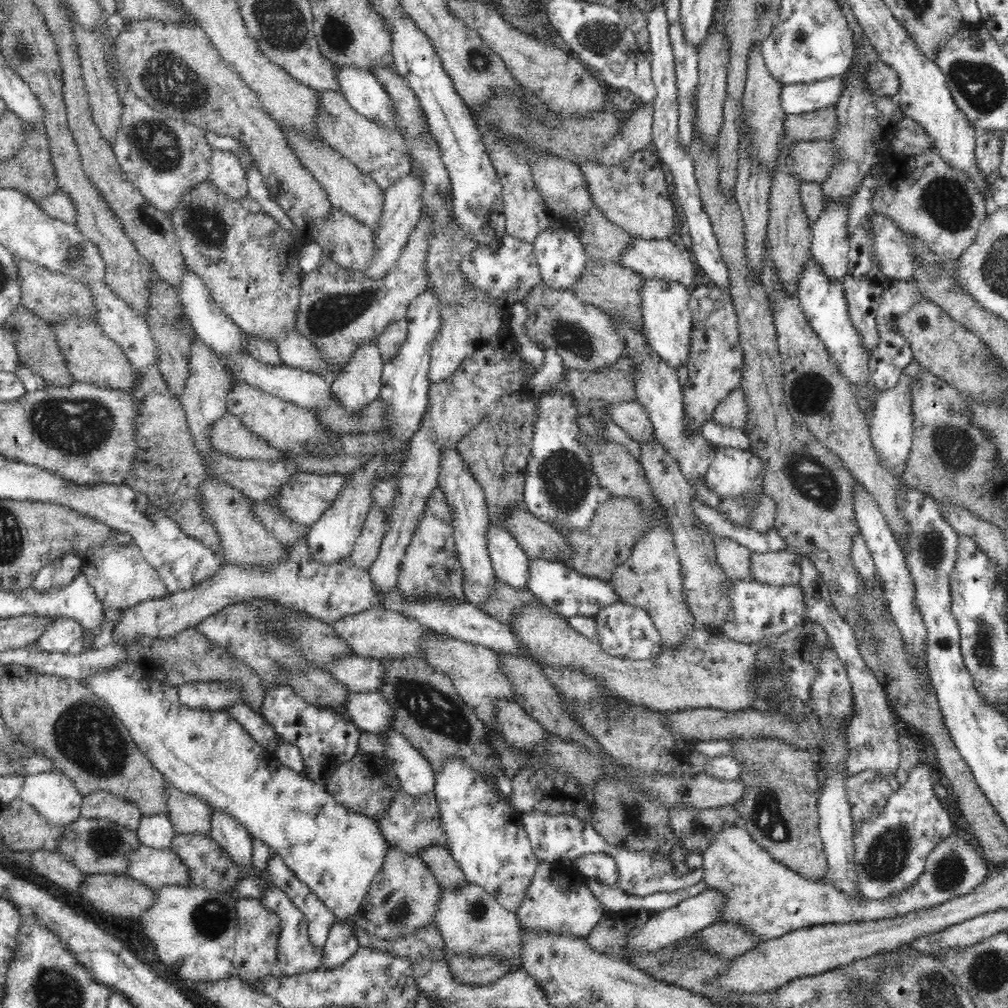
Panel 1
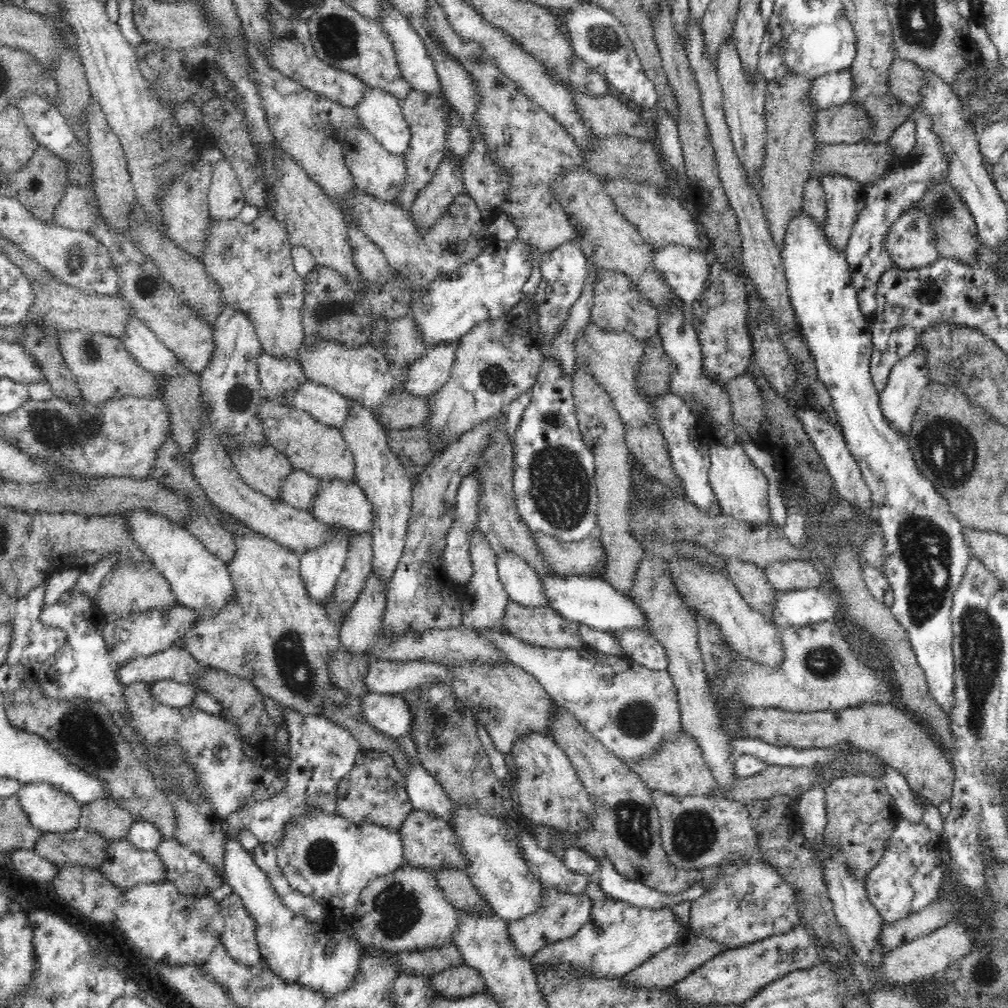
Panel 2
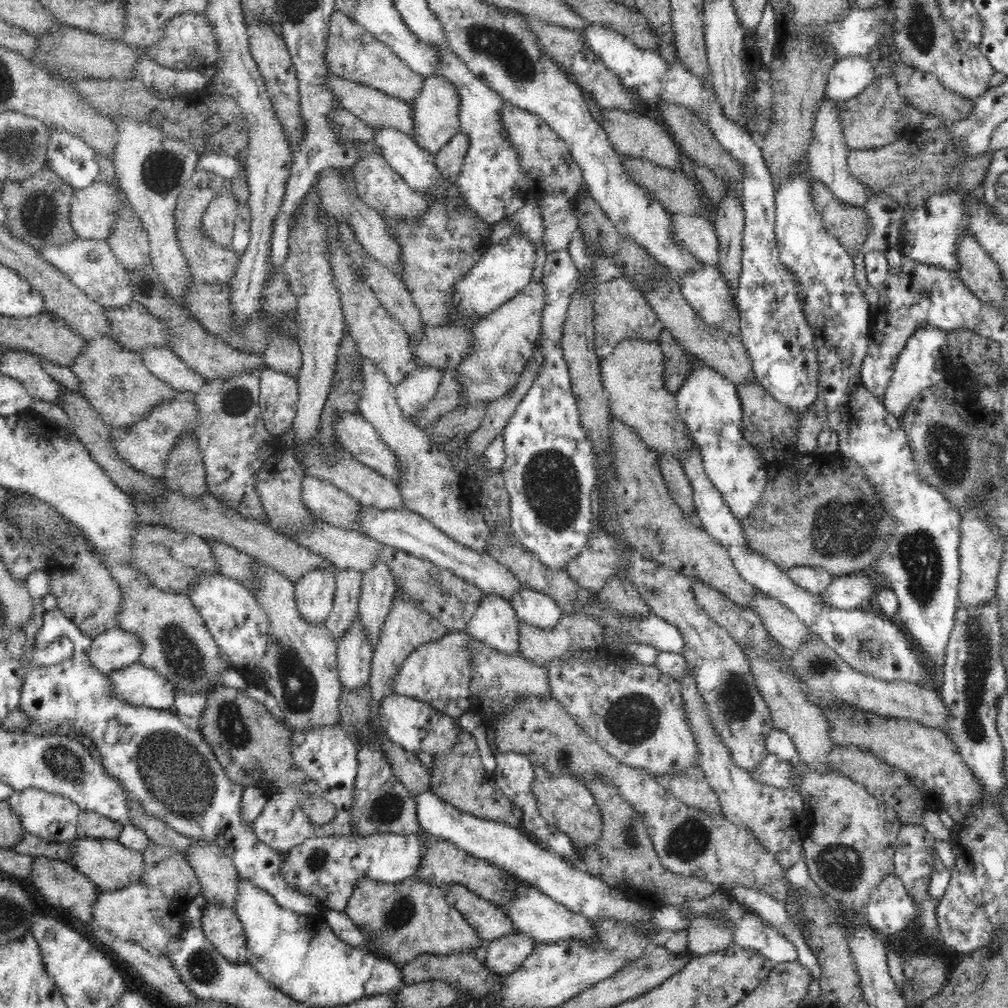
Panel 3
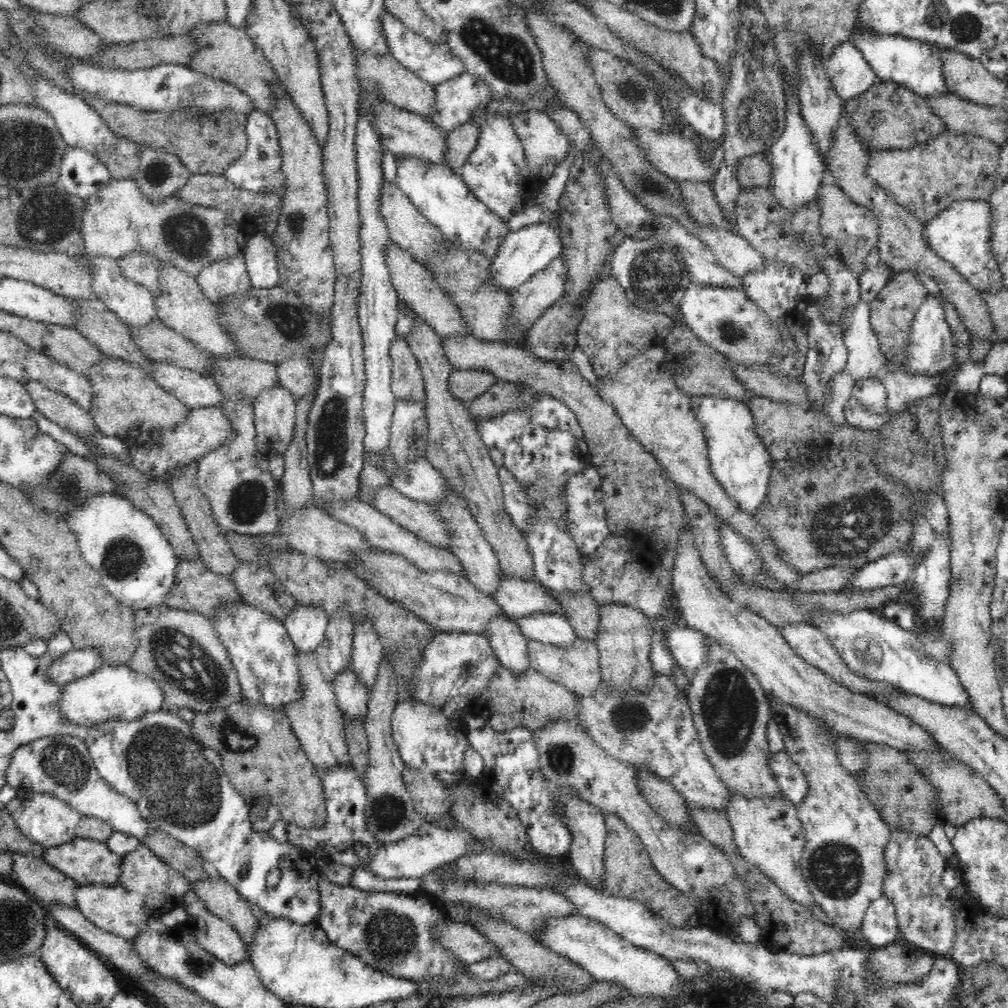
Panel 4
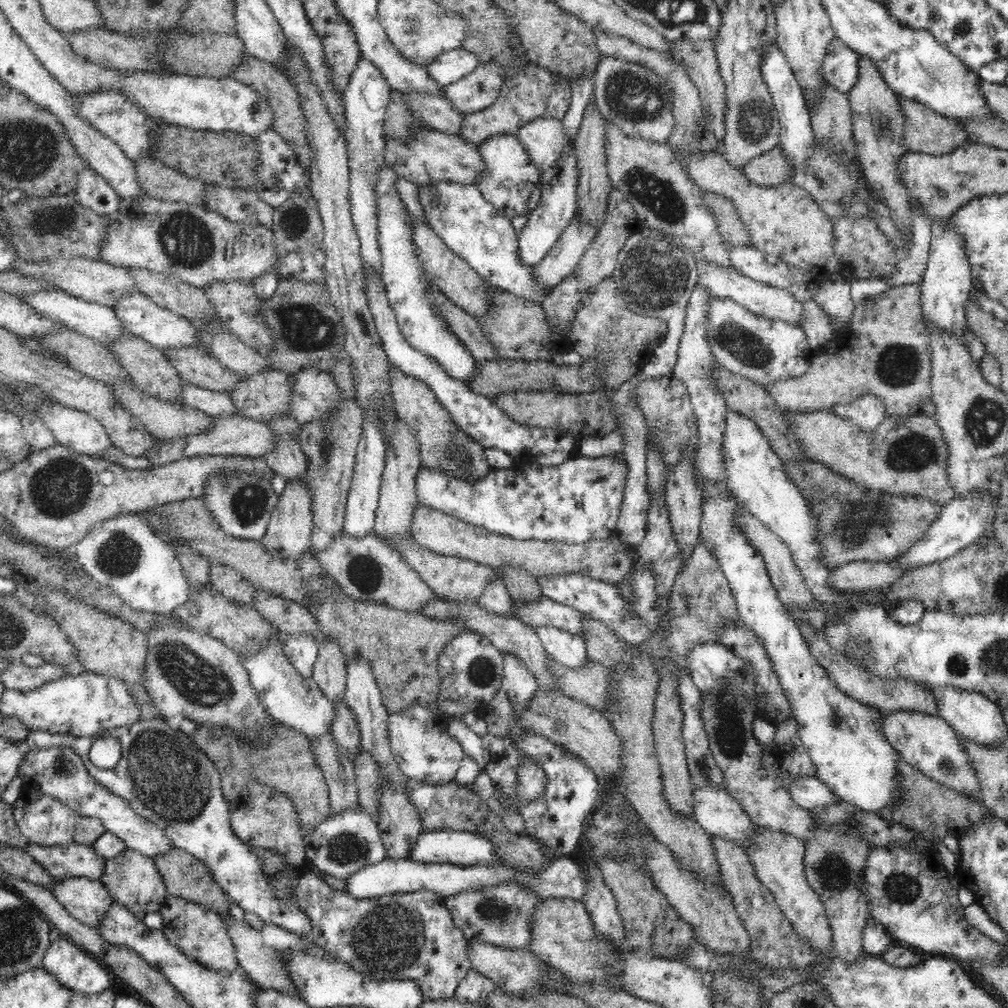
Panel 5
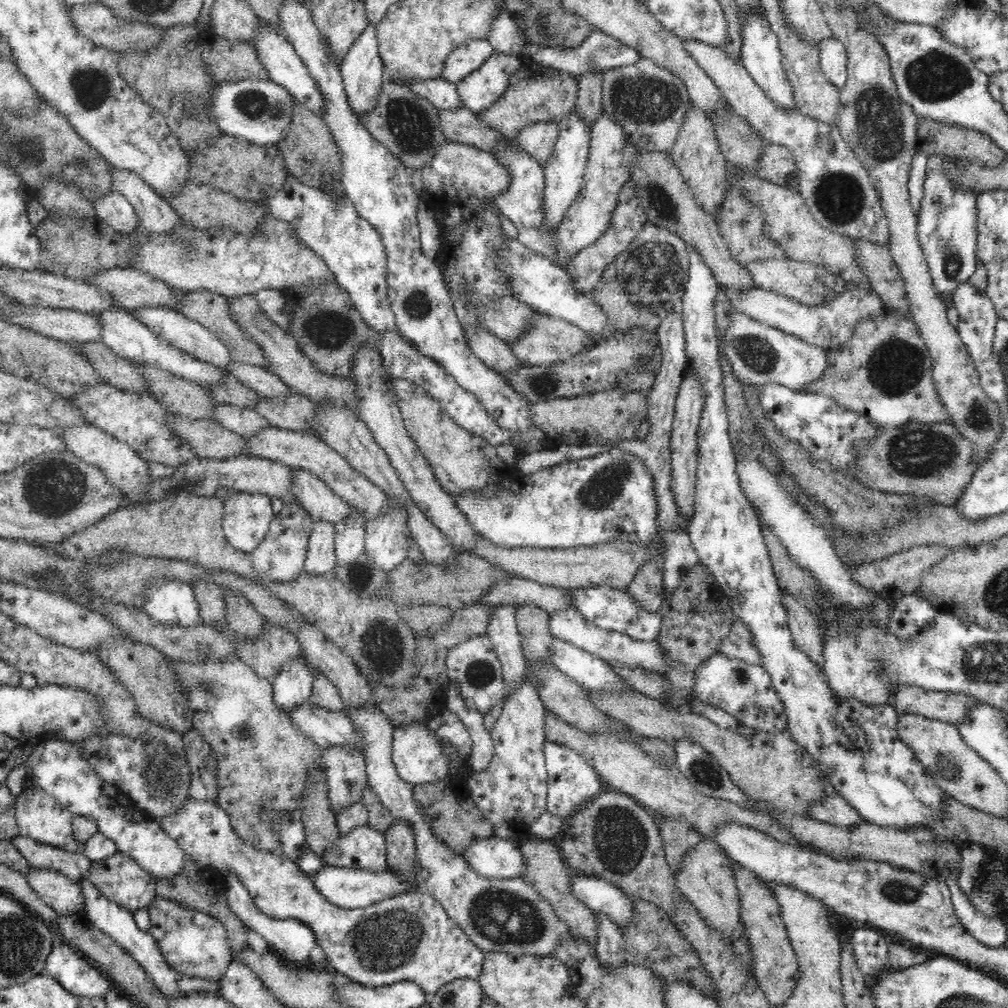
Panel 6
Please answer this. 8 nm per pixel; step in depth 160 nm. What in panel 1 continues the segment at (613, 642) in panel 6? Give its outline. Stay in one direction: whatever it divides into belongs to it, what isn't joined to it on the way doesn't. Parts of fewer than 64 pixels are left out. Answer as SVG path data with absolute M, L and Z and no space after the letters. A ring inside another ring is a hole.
M298 472L292 476L292 480L282 486L280 494L270 498L268 503L272 507L280 508L282 515L288 517L290 521L298 522L306 527L311 527L314 522L318 522L322 518L322 514L334 504L334 500L340 496L344 484L348 480L348 475L343 475L340 473L334 474L316 474L316 473L304 473Z

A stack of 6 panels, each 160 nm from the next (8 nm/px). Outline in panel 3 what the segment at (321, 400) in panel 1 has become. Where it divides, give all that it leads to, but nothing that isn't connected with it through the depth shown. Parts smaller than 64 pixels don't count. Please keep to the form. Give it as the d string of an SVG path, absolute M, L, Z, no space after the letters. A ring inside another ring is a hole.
M360 414L347 415L335 423L340 443L353 457L398 485L404 469L394 456L394 451L382 441L382 437Z

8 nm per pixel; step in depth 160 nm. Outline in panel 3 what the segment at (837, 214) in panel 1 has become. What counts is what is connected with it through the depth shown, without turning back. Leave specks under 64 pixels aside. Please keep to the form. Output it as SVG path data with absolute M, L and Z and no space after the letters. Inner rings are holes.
M822 97L814 113L814 128L811 130L811 143L807 150L807 162L811 176L823 182L830 188L836 200L842 201L852 207L863 207L869 200L870 191L848 170L849 147L846 146L840 115L836 109L836 102L828 97Z

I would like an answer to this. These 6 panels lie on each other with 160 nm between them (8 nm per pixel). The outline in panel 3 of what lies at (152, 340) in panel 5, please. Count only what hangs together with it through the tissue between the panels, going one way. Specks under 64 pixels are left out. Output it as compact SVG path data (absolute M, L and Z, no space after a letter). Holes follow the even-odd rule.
M77 237L70 244L52 244L39 252L44 260L64 273L79 290L102 307L121 308L135 300L130 275L107 241L82 240Z

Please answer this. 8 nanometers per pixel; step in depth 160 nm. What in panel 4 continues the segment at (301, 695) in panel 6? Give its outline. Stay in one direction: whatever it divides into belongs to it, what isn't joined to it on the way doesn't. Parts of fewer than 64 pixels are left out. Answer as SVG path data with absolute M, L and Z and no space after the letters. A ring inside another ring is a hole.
M296 604L294 612L288 614L284 625L300 654L315 652L322 644L329 618L330 616L315 606Z

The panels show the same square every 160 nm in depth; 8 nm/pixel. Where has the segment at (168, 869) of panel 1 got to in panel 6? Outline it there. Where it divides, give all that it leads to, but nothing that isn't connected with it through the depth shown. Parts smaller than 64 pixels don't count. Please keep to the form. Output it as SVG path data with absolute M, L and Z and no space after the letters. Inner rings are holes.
M18 835L11 840L22 856L35 869L46 869L59 872L70 880L85 878L91 862L82 852L66 852L52 845L38 843L32 838Z

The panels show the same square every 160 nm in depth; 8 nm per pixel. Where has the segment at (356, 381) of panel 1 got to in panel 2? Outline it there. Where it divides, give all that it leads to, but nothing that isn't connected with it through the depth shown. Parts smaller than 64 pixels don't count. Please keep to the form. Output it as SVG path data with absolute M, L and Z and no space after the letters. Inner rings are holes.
M349 400L350 417L347 419L343 439L347 442L355 458L357 484L364 489L368 501L374 507L374 529L372 570L379 582L388 582L398 569L405 549L414 485L407 477L396 453L390 449L386 429L378 422L372 410L355 400Z

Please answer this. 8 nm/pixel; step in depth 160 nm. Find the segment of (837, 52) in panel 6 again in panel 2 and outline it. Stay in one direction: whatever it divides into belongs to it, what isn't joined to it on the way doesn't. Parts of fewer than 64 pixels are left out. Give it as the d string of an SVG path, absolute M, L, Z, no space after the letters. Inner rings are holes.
M850 68L823 74L813 80L813 86L808 92L808 101L816 110L826 110L831 106L840 106L852 98L855 88L854 78Z

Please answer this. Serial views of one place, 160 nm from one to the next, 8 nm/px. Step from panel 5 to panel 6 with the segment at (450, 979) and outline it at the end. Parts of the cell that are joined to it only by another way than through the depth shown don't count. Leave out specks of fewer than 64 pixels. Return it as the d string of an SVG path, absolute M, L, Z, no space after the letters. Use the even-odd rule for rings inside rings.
M190 797L186 800L186 804L180 807L175 813L163 816L161 819L156 819L155 822L160 825L160 829L162 829L166 835L174 838L174 841L178 842L179 847L185 852L186 857L193 860L200 868L212 868L220 873L223 873L224 868L227 868L228 872L226 872L226 876L228 874L238 876L242 881L242 884L248 889L252 899L256 902L256 907L258 910L262 911L262 913L276 920L296 919L306 923L312 931L314 931L317 944L319 944L326 953L328 966L333 966L340 974L350 977L352 981L357 981L368 988L378 988L379 986L390 985L402 981L415 982L424 989L426 1000L431 1001L433 994L436 994L436 991L440 987L443 987L447 982L458 979L477 980L480 974L482 974L482 964L484 964L486 952L478 948L478 946L468 938L468 935L462 928L460 928L457 923L448 916L448 913L442 909L442 905L430 895L430 892L424 893L423 890L410 890L404 895L397 895L393 898L376 902L371 906L358 909L340 908L324 899L320 892L316 890L310 875L304 871L300 871L294 860L286 858L285 854L276 855L268 851L256 850L251 844L248 844L246 841L242 840L242 838L238 837L232 827L231 818L228 816L228 813L222 807L217 806L217 804L210 800L207 802L198 802L198 800L194 800Z

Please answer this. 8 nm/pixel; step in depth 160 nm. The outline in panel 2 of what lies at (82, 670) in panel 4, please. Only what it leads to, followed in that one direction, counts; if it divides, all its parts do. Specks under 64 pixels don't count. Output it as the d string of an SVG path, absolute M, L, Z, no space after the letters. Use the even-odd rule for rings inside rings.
M176 604L170 610L154 608L148 612L142 612L142 614L130 614L128 618L107 622L103 628L103 637L109 656L115 665L124 666L126 662L130 662L138 656L148 656L169 649L175 640L184 637L198 620L199 616L195 610Z

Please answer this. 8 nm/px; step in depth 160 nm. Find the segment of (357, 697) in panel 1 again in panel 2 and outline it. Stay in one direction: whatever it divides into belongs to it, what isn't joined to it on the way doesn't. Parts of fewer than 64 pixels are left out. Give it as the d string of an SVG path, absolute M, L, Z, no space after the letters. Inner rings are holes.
M367 693L362 700L362 715L378 731L392 738L410 738L414 717L399 694Z

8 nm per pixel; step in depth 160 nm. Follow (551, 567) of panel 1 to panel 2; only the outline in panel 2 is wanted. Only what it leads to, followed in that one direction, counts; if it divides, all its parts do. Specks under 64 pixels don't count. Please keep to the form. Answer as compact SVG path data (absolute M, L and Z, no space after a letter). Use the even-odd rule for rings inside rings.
M552 574L552 576L546 576L542 580L542 587L544 587L544 593L548 597L548 604L552 607L560 616L569 620L571 623L579 622L586 626L592 626L596 630L603 630L614 634L614 632L624 632L626 628L643 628L645 632L649 632L650 636L653 636L650 631L650 623L646 621L646 615L642 612L642 609L634 603L630 597L624 596L621 592L618 592L607 580L603 578L590 577L584 578L583 576L561 576L558 574Z

